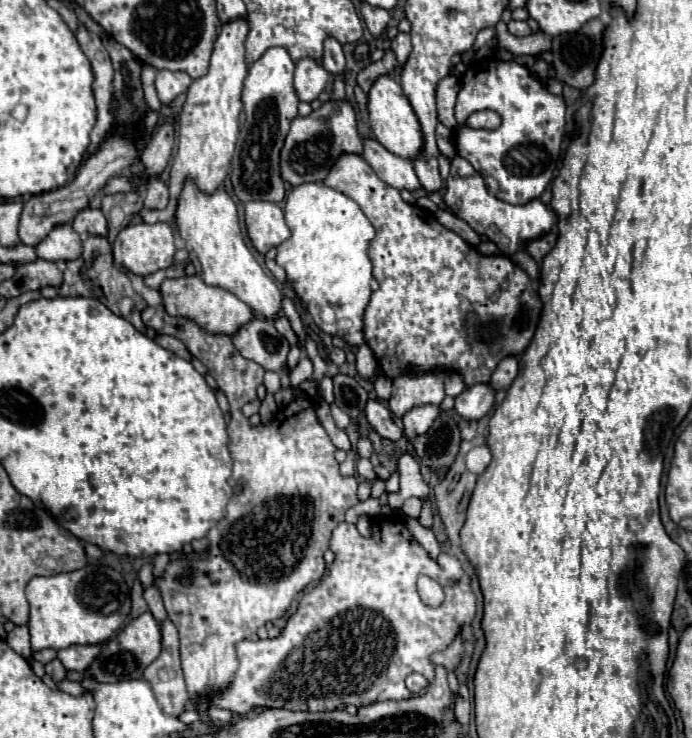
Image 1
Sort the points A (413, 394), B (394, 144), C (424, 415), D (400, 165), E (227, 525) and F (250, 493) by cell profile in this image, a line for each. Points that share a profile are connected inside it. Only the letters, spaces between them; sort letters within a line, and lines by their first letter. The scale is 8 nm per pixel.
A
B
C
D
E F

